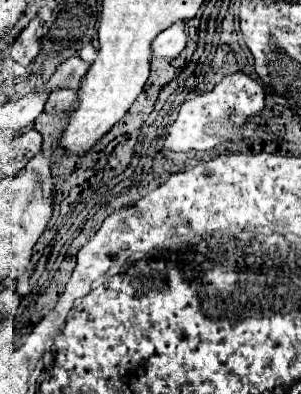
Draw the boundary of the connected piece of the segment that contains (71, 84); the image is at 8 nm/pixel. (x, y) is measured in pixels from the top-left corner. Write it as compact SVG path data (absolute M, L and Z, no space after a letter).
M73 56L73 58L65 60L55 70L55 74L45 84L45 88L49 88L49 90L55 90L55 88L79 88L79 82L85 78L87 70L89 70L89 62L81 60L79 56Z

